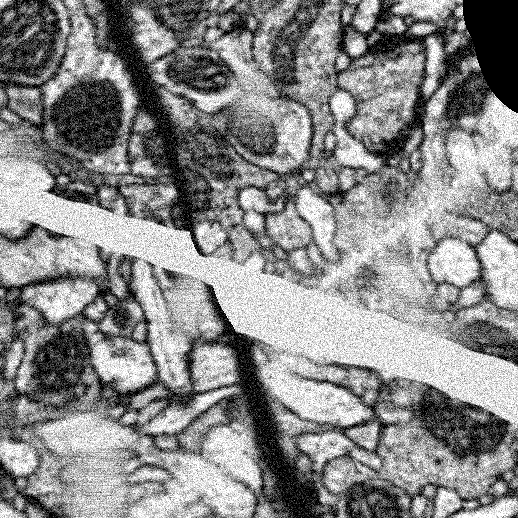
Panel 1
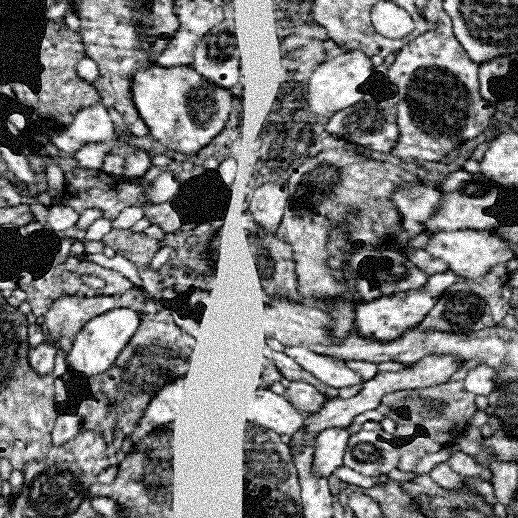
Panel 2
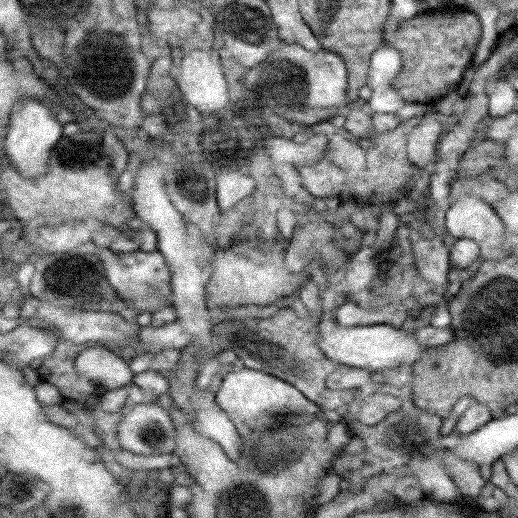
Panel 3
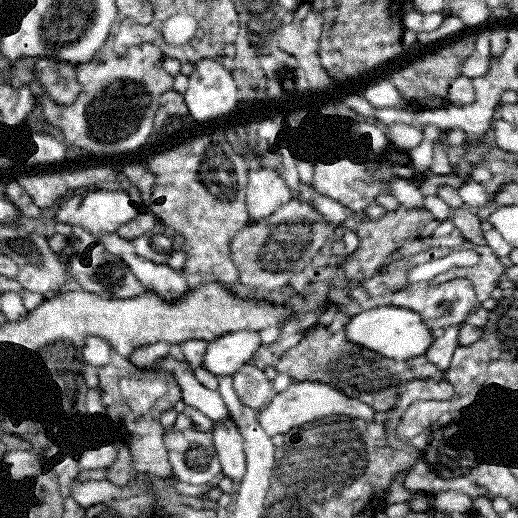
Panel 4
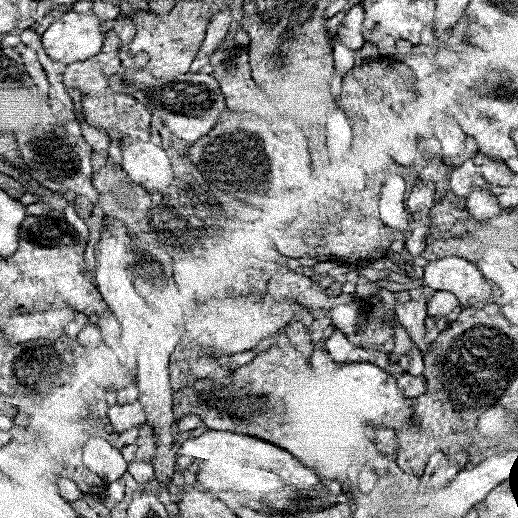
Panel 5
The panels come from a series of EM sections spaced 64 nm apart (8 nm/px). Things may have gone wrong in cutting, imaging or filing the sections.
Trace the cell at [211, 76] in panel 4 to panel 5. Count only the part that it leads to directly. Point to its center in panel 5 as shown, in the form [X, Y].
[148, 165]

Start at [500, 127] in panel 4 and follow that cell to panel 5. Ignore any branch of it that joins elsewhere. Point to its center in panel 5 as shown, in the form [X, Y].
[465, 179]

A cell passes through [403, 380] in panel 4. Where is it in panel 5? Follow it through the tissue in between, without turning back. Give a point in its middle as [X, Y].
[274, 396]

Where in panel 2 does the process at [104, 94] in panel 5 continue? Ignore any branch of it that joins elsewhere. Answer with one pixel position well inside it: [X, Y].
[345, 14]

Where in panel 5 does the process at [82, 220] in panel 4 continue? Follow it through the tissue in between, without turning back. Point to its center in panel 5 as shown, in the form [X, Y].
[22, 328]

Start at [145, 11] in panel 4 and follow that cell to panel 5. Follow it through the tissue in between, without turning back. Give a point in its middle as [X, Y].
[57, 155]

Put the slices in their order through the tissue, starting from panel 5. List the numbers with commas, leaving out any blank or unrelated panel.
5, 3, 1, 2, 4

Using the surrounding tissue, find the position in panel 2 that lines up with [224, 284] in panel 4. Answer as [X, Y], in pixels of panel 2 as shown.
[316, 307]

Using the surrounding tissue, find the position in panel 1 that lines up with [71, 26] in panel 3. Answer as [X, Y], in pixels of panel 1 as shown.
[50, 87]

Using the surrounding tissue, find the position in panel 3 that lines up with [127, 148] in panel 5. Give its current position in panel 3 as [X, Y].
[188, 69]

